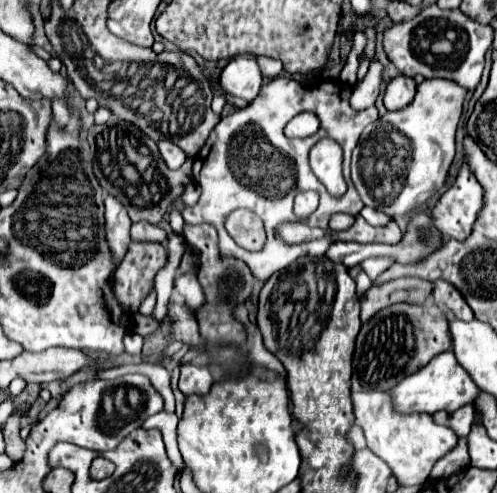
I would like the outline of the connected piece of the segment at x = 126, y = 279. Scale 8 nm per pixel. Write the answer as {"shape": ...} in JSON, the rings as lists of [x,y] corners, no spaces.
{"shape":[[[130,243],[122,263],[114,275],[118,301],[128,313],[136,313],[150,287],[154,275],[166,263],[166,249],[160,243]]]}

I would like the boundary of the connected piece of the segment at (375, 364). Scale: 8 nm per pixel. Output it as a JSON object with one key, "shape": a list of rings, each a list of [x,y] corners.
{"shape":[[[398,303],[376,313],[370,321],[362,323],[356,339],[352,391],[388,391],[402,377],[424,367],[432,357],[450,349],[448,321],[440,307],[434,303],[408,305]]]}

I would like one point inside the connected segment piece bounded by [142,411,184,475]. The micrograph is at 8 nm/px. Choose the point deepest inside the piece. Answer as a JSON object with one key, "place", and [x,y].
{"place":[166,422]}

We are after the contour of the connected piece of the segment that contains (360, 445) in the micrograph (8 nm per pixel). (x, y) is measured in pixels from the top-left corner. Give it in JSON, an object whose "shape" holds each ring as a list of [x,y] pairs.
{"shape":[[[352,427],[350,431],[348,431],[348,441],[350,441],[350,445],[358,451],[358,449],[364,449],[366,447],[366,443],[364,443],[364,435],[362,435],[362,431],[358,429],[358,427]]]}

